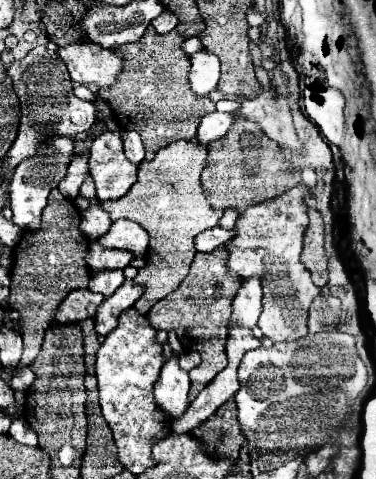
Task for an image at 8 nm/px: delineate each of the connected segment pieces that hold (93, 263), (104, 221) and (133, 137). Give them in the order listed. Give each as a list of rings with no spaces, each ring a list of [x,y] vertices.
[[[90,244],[86,262],[88,262],[90,270],[94,270],[94,272],[126,268],[130,264],[130,254],[126,254],[124,250],[102,250],[100,246]]]
[[[94,202],[88,210],[82,212],[82,224],[80,230],[88,236],[88,238],[96,238],[98,234],[106,232],[110,228],[110,216],[100,208],[98,202]]]
[[[124,132],[124,152],[126,157],[134,164],[139,165],[145,158],[145,148],[142,146],[142,140],[136,132]]]

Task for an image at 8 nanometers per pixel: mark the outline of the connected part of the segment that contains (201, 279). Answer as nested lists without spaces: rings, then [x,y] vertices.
[[[220,248],[212,252],[198,252],[192,260],[188,276],[180,282],[180,286],[170,292],[166,298],[154,304],[154,308],[146,314],[148,322],[154,328],[160,330],[172,330],[178,334],[182,346],[186,350],[196,350],[202,358],[202,362],[190,370],[190,380],[192,380],[192,390],[190,390],[190,400],[198,396],[198,392],[214,380],[214,376],[226,368],[226,318],[230,316],[230,302],[236,296],[242,278],[236,274],[230,274],[224,266],[226,252]]]

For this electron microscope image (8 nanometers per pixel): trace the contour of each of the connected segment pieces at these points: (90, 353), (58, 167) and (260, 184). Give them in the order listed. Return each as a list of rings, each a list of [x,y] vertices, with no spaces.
[[[86,318],[82,322],[78,322],[78,326],[82,328],[82,338],[84,338],[84,354],[86,358],[96,358],[96,352],[98,352],[98,336],[96,336],[96,330],[94,330],[94,320],[92,318]]]
[[[52,138],[50,142],[46,142],[46,146],[38,150],[38,154],[34,154],[34,158],[28,158],[14,170],[10,178],[8,198],[14,214],[12,222],[16,222],[16,226],[20,226],[22,230],[34,230],[40,226],[40,214],[46,206],[48,194],[52,188],[58,186],[60,178],[66,174],[66,162],[70,162],[72,152],[74,152],[74,144],[70,138]]]
[[[238,120],[222,142],[208,146],[208,164],[202,170],[202,190],[214,210],[236,210],[242,214],[248,206],[266,202],[284,194],[300,182],[298,168],[278,154],[278,146],[254,122]]]

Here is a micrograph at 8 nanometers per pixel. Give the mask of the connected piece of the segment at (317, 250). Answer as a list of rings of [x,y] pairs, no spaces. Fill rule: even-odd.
[[[308,208],[310,224],[304,230],[304,250],[302,264],[312,272],[312,280],[316,286],[326,286],[326,252],[324,252],[324,222],[316,208]]]

